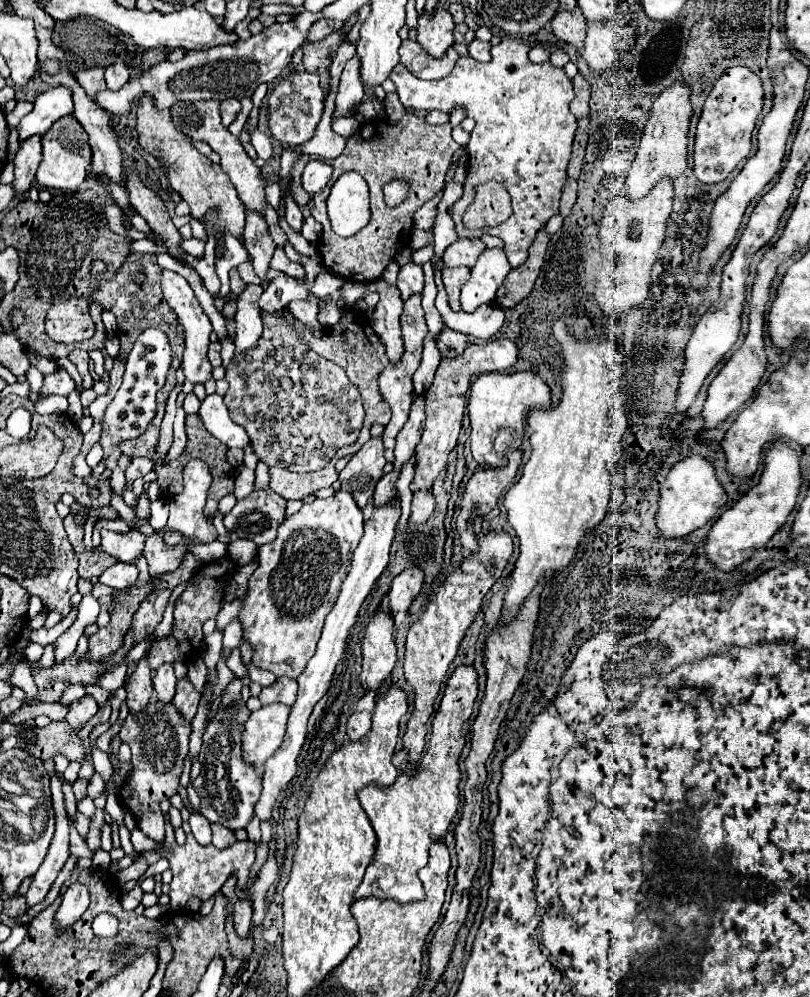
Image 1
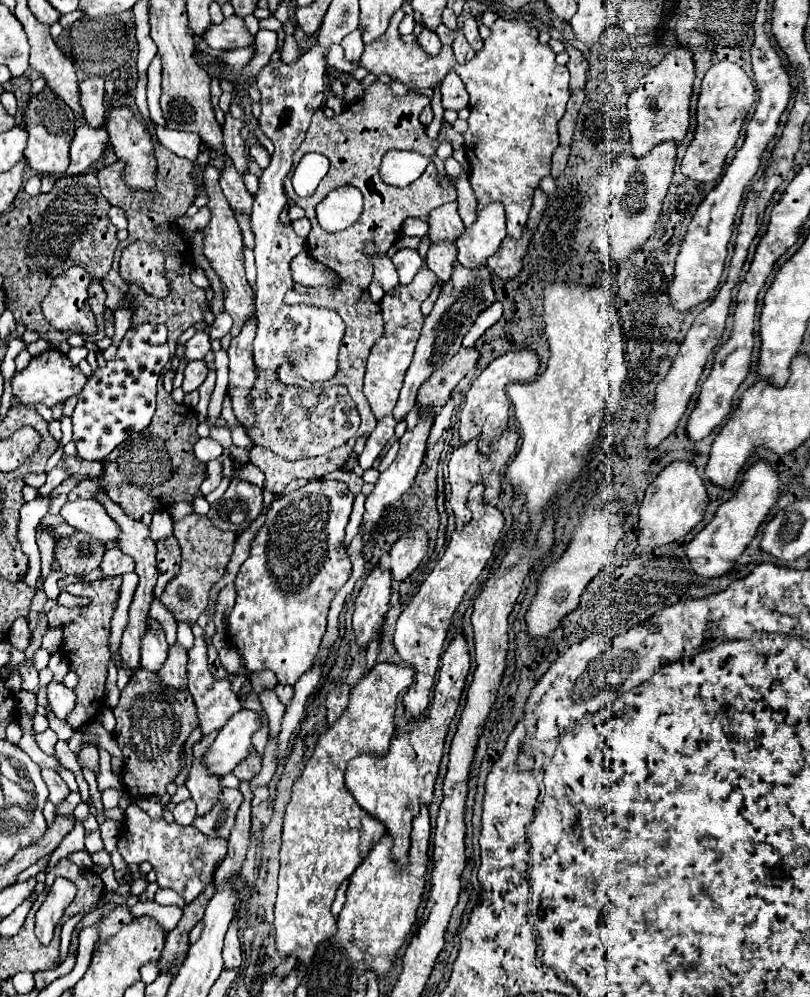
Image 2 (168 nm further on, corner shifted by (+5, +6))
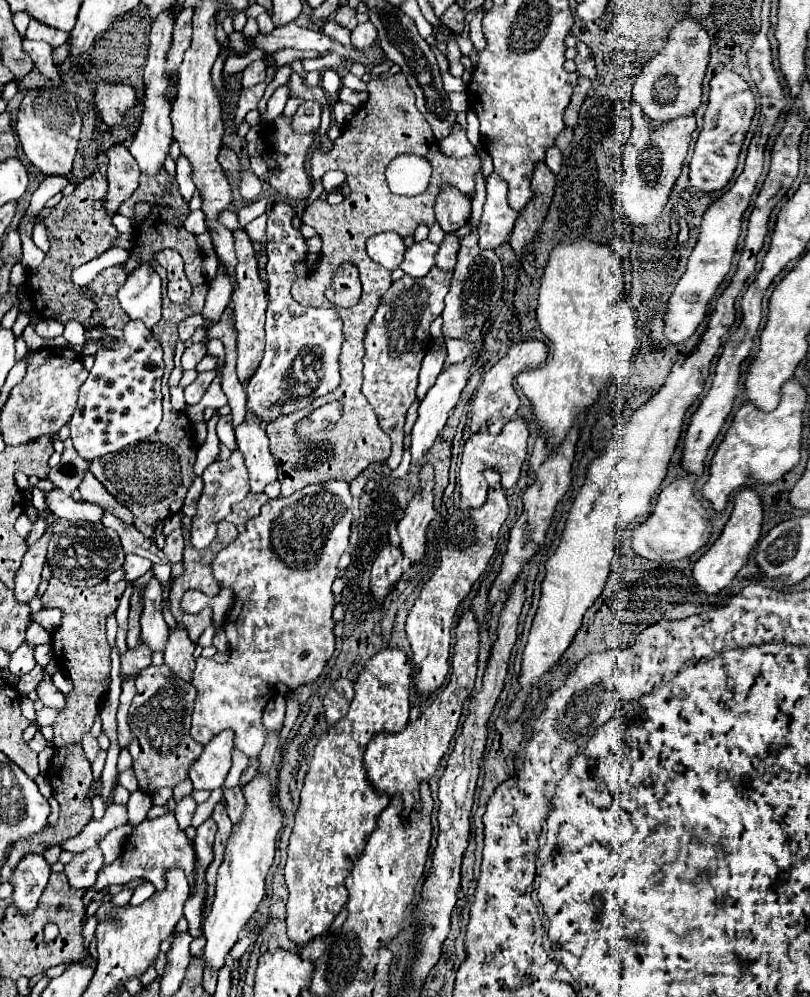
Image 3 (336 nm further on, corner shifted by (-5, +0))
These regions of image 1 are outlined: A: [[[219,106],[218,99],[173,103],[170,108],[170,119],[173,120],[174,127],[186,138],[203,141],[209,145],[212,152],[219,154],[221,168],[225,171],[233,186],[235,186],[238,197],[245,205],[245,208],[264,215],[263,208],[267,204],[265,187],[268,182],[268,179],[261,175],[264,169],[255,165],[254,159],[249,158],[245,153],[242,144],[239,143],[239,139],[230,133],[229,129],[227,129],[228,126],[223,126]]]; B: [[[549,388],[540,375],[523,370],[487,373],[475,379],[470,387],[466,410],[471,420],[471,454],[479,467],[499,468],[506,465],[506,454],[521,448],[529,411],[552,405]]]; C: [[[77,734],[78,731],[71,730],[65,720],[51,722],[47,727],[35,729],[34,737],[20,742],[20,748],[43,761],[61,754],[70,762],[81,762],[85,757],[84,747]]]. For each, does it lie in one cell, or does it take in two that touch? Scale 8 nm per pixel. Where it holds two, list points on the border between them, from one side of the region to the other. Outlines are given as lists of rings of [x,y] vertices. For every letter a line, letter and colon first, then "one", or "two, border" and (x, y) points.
A: one
B: one
C: one

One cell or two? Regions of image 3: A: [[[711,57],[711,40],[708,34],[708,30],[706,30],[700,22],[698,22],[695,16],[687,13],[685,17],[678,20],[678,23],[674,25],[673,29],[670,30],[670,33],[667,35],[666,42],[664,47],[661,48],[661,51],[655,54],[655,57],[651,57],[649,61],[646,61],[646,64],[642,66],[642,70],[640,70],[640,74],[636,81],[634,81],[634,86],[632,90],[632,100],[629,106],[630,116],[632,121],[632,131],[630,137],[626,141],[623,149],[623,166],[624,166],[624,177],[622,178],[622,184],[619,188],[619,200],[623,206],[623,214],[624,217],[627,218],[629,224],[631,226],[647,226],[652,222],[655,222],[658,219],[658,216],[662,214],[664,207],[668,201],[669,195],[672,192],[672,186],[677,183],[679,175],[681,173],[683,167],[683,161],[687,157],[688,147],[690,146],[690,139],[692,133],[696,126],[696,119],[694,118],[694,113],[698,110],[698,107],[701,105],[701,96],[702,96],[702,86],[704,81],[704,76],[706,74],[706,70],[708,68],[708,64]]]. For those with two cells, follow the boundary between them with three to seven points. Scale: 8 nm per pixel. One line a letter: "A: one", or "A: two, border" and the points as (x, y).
A: two, border (632, 100), (641, 107), (642, 112), (647, 117), (654, 118), (659, 122), (693, 114)

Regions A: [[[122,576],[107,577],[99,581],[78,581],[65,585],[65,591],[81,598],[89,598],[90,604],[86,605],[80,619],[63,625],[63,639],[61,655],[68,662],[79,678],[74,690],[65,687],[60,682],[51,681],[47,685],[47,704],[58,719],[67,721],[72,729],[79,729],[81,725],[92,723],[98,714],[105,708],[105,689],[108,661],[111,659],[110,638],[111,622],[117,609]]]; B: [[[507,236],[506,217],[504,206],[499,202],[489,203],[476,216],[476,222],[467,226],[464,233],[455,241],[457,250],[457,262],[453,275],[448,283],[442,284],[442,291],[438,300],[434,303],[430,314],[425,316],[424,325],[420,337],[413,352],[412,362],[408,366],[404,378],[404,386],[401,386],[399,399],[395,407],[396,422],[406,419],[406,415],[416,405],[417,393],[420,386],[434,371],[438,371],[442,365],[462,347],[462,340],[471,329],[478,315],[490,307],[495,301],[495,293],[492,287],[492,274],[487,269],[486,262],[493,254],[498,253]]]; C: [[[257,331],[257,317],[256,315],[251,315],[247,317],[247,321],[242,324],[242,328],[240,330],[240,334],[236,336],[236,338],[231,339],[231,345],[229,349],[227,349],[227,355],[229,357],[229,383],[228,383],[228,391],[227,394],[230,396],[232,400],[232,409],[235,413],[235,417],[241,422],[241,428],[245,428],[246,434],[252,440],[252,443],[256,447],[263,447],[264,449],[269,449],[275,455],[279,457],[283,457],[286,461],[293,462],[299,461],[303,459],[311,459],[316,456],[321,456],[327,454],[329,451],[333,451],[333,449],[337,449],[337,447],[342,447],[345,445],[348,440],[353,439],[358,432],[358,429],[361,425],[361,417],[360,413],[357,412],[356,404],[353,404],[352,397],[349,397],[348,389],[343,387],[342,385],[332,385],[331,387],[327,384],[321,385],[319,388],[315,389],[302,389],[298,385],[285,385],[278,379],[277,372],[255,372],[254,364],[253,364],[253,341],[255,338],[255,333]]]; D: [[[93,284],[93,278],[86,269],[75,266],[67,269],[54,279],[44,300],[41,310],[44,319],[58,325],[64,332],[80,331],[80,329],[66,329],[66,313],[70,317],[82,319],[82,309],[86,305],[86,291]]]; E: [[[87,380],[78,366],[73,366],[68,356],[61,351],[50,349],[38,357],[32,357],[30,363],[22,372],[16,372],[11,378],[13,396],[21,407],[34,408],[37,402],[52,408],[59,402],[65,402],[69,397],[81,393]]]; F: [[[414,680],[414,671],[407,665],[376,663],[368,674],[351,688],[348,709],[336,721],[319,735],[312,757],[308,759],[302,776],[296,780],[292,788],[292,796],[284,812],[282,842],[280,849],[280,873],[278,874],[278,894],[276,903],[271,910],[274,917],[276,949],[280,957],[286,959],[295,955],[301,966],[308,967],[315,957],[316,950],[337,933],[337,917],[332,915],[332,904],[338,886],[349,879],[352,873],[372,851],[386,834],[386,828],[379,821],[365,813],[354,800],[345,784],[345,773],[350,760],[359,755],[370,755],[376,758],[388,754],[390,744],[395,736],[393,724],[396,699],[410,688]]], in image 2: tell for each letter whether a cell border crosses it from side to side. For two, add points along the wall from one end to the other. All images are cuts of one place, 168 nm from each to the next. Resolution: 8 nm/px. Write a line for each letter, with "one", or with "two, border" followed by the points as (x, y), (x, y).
A: two, border (72, 690), (75, 692), (76, 702), (67, 715), (67, 720)
B: two, border (457, 262), (475, 269), (479, 266), (484, 266)
C: two, border (257, 372), (254, 383), (246, 398), (254, 414), (254, 422), (245, 428)
D: one
E: one
F: one

